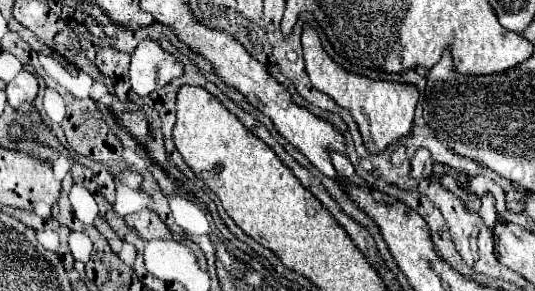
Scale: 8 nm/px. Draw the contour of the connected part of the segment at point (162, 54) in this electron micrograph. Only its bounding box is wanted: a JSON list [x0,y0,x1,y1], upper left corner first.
[130,38,184,96]

